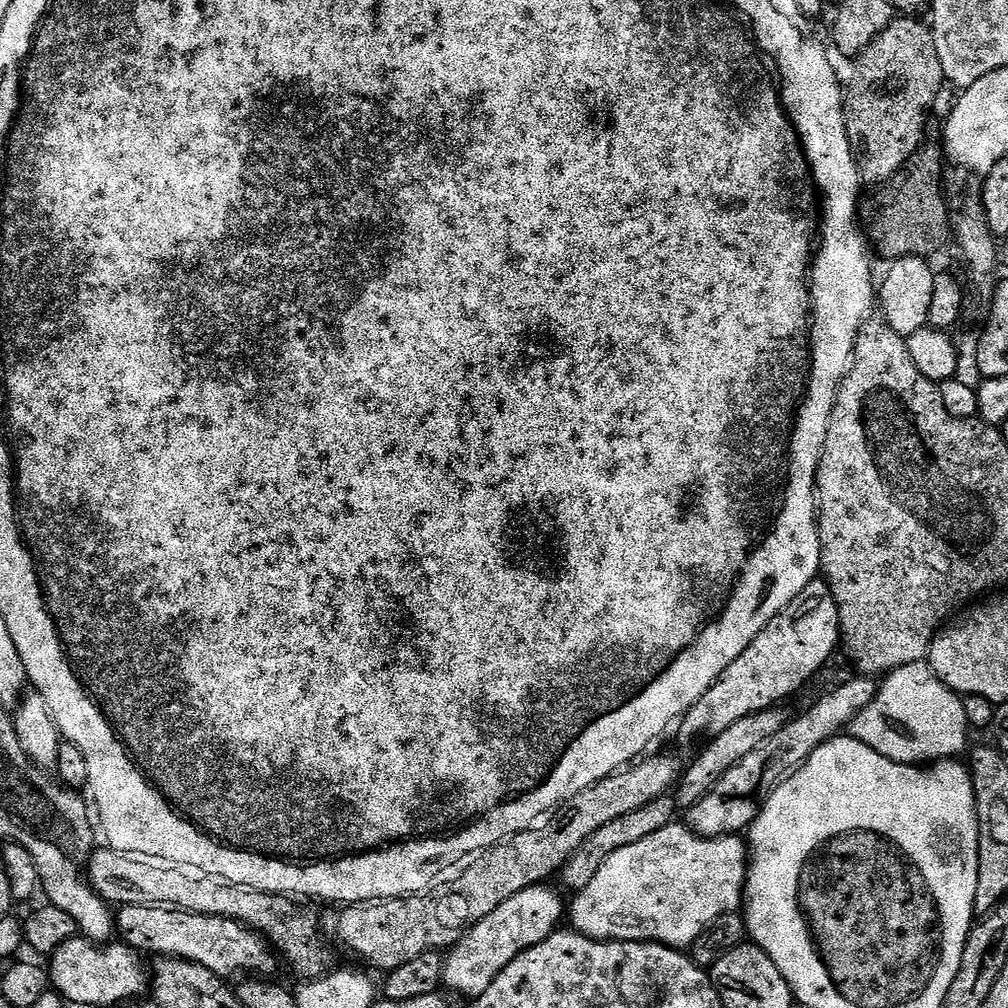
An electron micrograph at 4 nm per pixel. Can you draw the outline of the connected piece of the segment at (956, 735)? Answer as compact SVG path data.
M927 662L902 666L889 672L879 683L874 702L870 702L866 710L857 714L850 725L850 735L858 742L878 750L878 754L894 762L917 766L928 766L937 760L963 757L964 747L965 752L969 747L968 732L970 733L970 725L961 693L946 687L934 674L932 665Z

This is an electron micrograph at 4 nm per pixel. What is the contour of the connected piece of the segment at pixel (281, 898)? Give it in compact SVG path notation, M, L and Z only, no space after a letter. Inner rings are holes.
M100 846L88 857L86 865L86 879L92 889L107 900L109 905L123 906L154 906L159 904L162 908L177 908L183 912L193 912L203 916L224 916L227 920L236 920L259 932L273 949L292 967L296 976L301 976L301 981L314 981L326 976L333 971L332 952L324 945L320 937L320 920L312 908L303 908L303 903L289 898L284 894L275 892L259 892L241 884L231 884L228 880L218 878L214 874L206 874L206 870L198 870L198 866L182 866L171 864L165 860L154 860L147 856L134 856L131 852L120 852L117 848Z

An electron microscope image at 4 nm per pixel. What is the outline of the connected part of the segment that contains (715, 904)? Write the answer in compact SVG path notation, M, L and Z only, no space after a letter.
M673 822L658 830L658 834L634 842L634 846L614 850L614 854L602 862L590 886L575 893L576 901L573 904L571 901L571 927L591 940L646 940L688 950L715 920L722 918L722 914L737 911L745 903L749 871L750 848L739 835L711 840L691 832L683 823Z

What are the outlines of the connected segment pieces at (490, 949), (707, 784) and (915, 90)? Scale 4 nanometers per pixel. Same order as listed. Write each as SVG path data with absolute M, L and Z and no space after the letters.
M552 886L527 888L514 894L514 898L502 902L494 914L486 914L482 922L473 926L447 953L443 987L453 988L467 998L481 996L490 982L494 982L494 978L498 978L498 974L518 958L518 954L538 946L538 942L557 931L561 927L560 919L566 916L566 900L564 904L563 898L548 887Z
M777 706L762 710L758 714L750 714L738 722L734 722L734 726L722 730L722 734L711 737L703 745L703 747L705 746L704 752L698 753L696 761L693 764L689 763L681 775L679 785L674 792L679 807L687 810L694 806L694 802L706 798L706 794L710 794L710 790L714 790L716 783L727 772L734 770L734 766L738 766L738 762L742 762L742 758L754 754L754 750L758 750L758 746L770 742L774 738L774 734L782 731L786 723L784 710L783 707Z
M904 14L893 18L879 32L868 46L855 57L856 73L852 76L852 85L847 85L844 97L844 125L852 154L856 157L856 166L860 169L860 178L865 185L883 186L918 150L925 139L924 127L928 124L928 111L946 81L942 62L938 62L938 50L934 46L932 29L920 18Z

